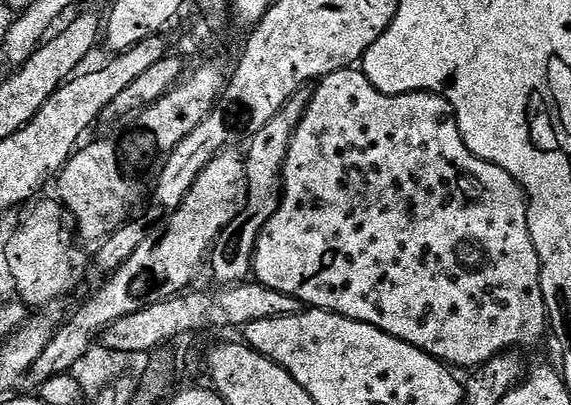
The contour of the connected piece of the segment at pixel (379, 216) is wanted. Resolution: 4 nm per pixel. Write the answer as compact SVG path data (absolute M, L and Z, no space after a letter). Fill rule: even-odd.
M347 68L332 72L327 78L321 79L317 83L316 89L311 93L308 108L304 112L304 116L300 120L300 124L290 141L286 162L282 165L282 202L258 237L258 243L254 249L253 277L261 282L262 285L272 288L276 292L284 292L288 296L296 296L307 307L316 310L330 310L333 314L339 314L340 316L351 318L364 324L372 324L376 328L380 328L388 336L398 338L401 342L407 342L416 348L420 348L426 354L430 354L434 358L437 358L439 362L451 368L459 368L458 366L468 366L467 368L479 367L500 353L513 351L516 348L513 346L534 346L545 334L547 337L548 315L546 313L546 305L544 304L544 296L542 295L542 265L540 264L540 258L536 252L536 248L532 244L532 236L526 223L526 204L528 199L523 194L522 187L518 185L517 180L508 172L504 172L504 168L480 160L480 156L476 156L466 147L464 140L460 136L460 128L454 119L454 110L448 104L448 100L444 100L438 94L427 94L425 92L416 94L381 94L366 79L361 69L358 68Z

